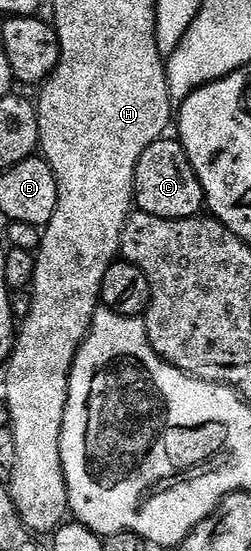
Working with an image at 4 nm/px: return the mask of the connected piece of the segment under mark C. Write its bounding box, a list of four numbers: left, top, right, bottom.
[134,138,204,219]

